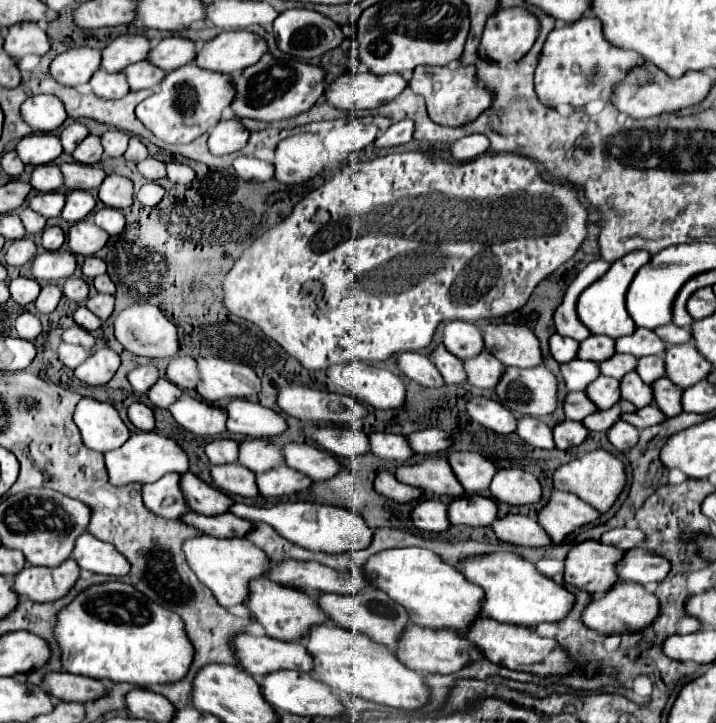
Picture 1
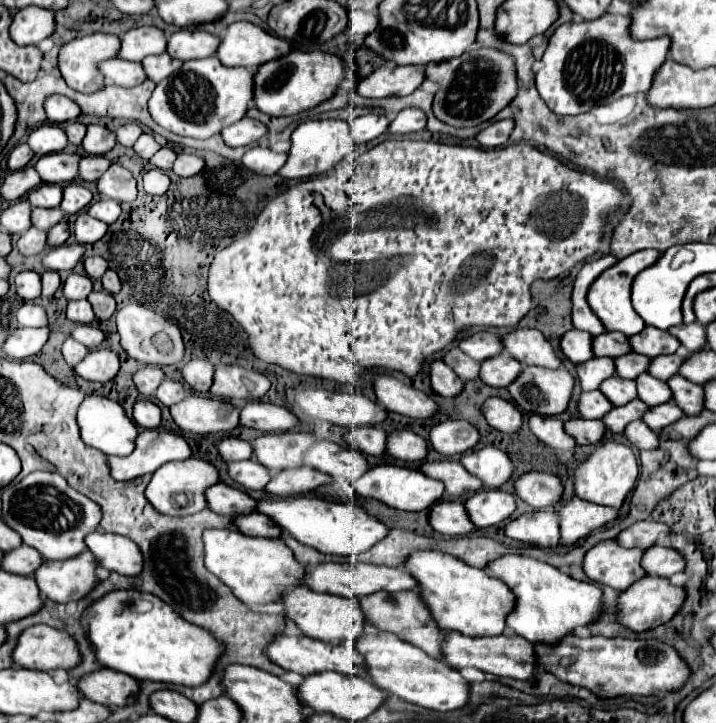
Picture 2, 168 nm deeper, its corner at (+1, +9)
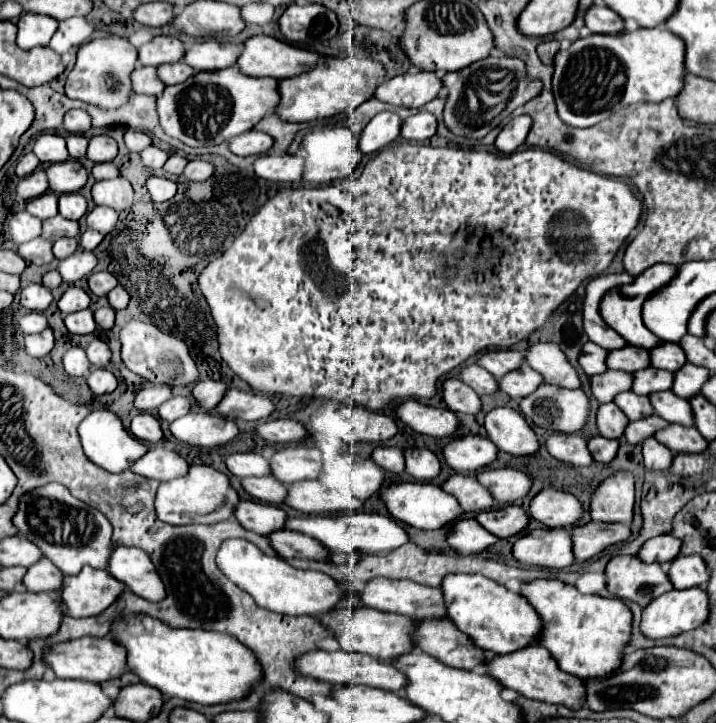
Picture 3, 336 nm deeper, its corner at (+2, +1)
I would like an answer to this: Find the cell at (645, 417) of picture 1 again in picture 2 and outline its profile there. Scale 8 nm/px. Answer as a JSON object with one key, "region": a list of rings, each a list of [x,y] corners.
{"region":[[[666,402],[666,404],[658,404],[658,406],[648,408],[642,416],[642,422],[646,422],[656,432],[658,428],[664,428],[666,424],[672,424],[674,420],[678,420],[678,416],[684,416],[682,410],[676,404]]]}

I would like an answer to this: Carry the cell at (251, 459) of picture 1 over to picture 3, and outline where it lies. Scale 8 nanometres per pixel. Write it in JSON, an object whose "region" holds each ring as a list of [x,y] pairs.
{"region":[[[305,444],[277,450],[269,458],[269,462],[273,468],[273,476],[283,484],[315,480],[321,474],[321,452]]]}

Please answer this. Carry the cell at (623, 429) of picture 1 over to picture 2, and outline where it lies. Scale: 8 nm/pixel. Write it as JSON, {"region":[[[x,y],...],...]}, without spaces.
{"region":[[[634,420],[626,426],[624,436],[638,448],[638,450],[646,450],[646,448],[654,448],[654,444],[658,444],[658,434],[654,434],[650,428],[646,428],[646,424],[642,424],[642,420]]]}

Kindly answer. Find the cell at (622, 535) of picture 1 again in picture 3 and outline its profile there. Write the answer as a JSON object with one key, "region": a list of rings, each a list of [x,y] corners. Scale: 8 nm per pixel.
{"region":[[[665,534],[665,536],[657,536],[657,538],[647,540],[639,552],[639,558],[649,564],[651,562],[667,564],[677,558],[679,550],[681,550],[681,540],[677,540],[671,534]]]}

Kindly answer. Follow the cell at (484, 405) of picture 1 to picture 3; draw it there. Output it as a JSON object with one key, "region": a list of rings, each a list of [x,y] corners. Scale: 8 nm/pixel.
{"region":[[[495,408],[485,416],[485,428],[493,444],[511,456],[539,452],[539,438],[527,420],[511,408]]]}

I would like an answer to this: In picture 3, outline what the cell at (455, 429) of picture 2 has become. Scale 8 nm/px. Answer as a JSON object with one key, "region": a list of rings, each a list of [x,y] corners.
{"region":[[[463,436],[451,440],[443,450],[447,464],[459,474],[475,474],[483,470],[497,458],[497,452],[497,446],[489,438],[481,436]]]}

